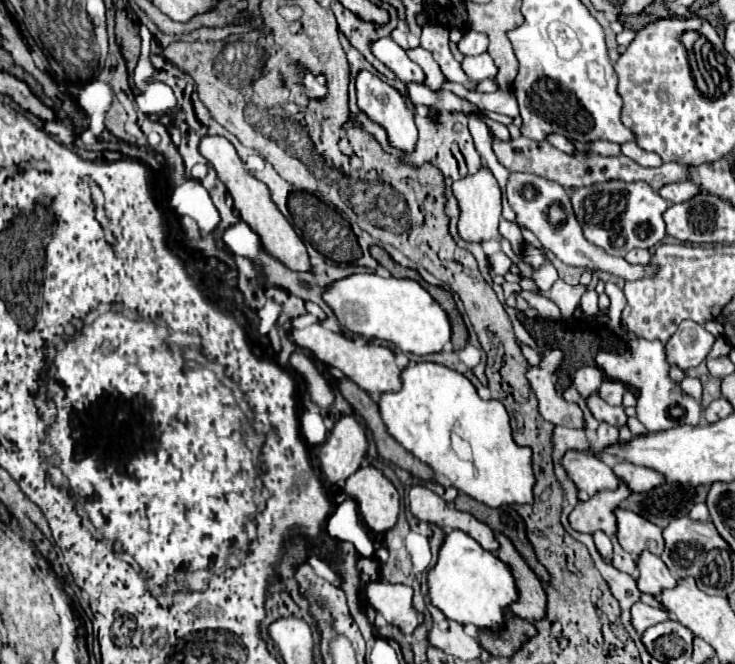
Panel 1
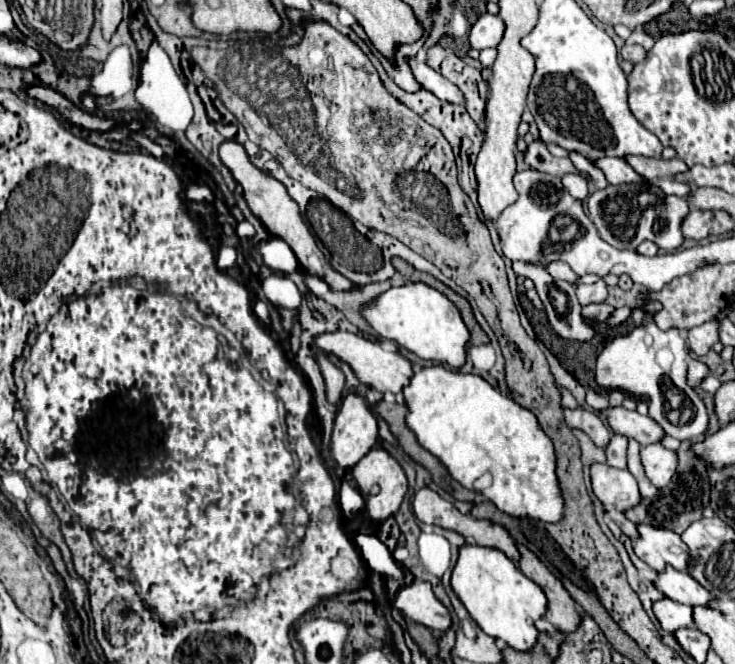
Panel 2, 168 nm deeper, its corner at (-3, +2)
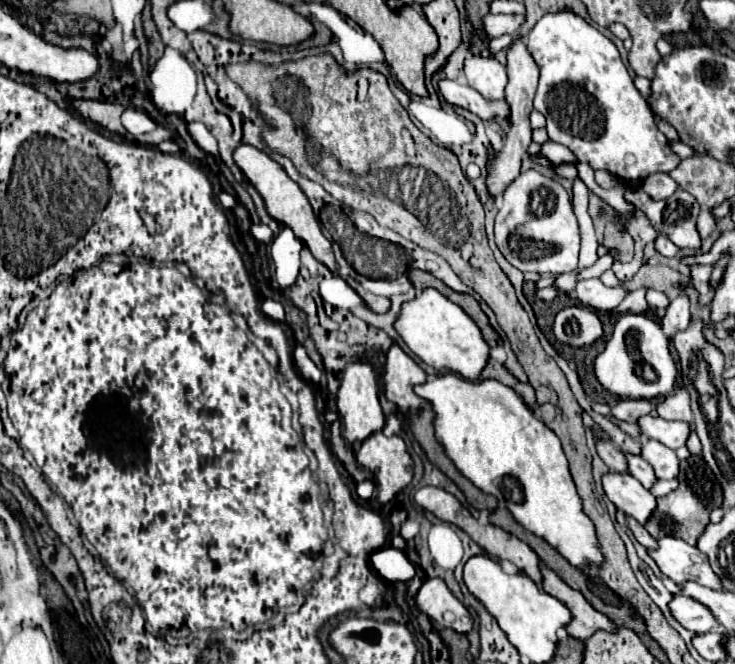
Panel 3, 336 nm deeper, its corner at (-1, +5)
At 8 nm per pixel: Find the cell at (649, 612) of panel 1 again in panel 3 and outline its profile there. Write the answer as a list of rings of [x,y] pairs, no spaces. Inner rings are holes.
[[[675,596],[671,600],[671,612],[687,630],[693,630],[697,634],[707,634],[719,626],[717,618],[707,606],[687,596]]]

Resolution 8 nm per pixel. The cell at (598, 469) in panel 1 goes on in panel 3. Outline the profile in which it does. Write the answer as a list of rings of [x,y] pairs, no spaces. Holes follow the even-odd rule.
[[[609,472],[603,476],[603,488],[609,500],[623,510],[627,516],[633,516],[641,524],[647,524],[657,502],[655,496],[645,490],[639,480],[635,480],[631,474],[617,474]]]

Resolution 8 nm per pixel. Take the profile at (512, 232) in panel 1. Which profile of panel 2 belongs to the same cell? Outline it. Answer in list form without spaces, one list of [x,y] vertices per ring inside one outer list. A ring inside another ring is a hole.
[[[549,261],[549,263],[543,265],[543,269],[545,269],[547,273],[551,273],[555,279],[565,279],[565,281],[571,281],[571,283],[577,281],[577,275],[575,275],[575,273],[571,271],[571,267],[569,267],[567,263],[563,263],[563,261]]]

